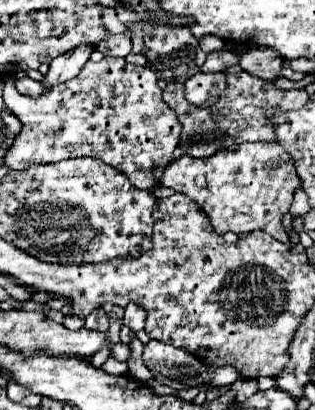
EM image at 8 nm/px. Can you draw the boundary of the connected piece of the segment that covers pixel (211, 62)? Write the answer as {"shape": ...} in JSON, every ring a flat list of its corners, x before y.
{"shape":[[222,49,222,51,212,51,212,53,208,53,208,57,206,57,206,63,204,63,204,67,202,67,200,71,204,71,204,73,224,71,226,67,230,67,230,65,236,65,236,63,240,63,240,57,238,57,236,53,232,53,232,51,226,51,226,49]]}

